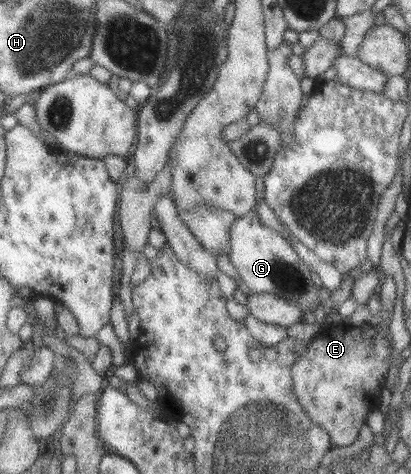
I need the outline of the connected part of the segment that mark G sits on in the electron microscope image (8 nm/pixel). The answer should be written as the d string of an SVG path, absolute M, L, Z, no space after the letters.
M250 210L245 216L236 218L230 227L230 251L228 257L237 270L249 293L277 294L304 311L312 311L321 306L320 288L312 283L312 273L292 250L292 246L276 232L260 222L257 210Z

